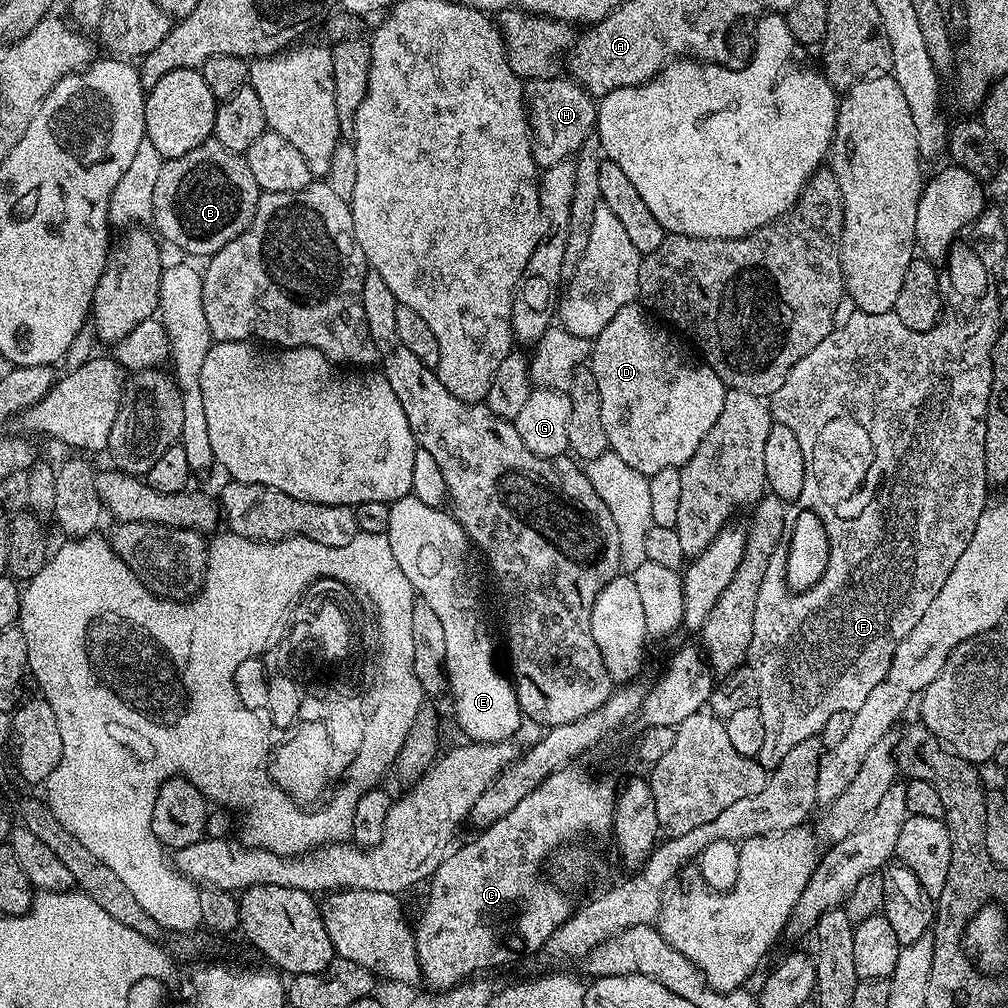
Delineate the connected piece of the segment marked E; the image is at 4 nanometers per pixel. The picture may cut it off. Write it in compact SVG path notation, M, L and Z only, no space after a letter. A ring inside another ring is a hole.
M411 494L404 496L401 500L394 500L390 508L390 524L386 533L390 542L390 550L394 553L394 558L398 561L398 566L402 566L402 574L406 574L406 578L410 582L412 591L416 593L419 599L426 602L426 606L430 606L430 610L434 610L434 614L438 614L439 620L442 622L442 631L446 638L446 658L444 659L444 670L446 673L446 688L452 692L452 704L456 707L456 720L460 723L460 728L465 732L469 741L478 744L496 744L500 740L511 741L512 735L520 728L520 720L522 721L522 713L520 711L520 703L516 697L516 685L512 683L507 675L500 673L500 668L496 665L496 644L492 641L492 632L488 629L488 624L483 620L481 613L474 608L471 612L464 612L464 608L456 608L456 600L452 600L452 521L456 519L451 511L444 508L435 508L434 506L426 506L426 502L418 502L418 498Z

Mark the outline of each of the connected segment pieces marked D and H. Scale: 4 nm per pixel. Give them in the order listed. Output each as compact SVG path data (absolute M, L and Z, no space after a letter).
M633 302L622 306L606 322L606 330L599 332L590 344L590 367L598 382L598 398L602 398L602 427L606 429L608 447L626 466L634 466L647 477L658 474L658 470L684 467L694 450L698 450L698 442L710 434L710 426L718 422L726 391L722 378L714 374L711 366L695 355L692 357L667 327L659 326L664 327Z
M553 78L550 80L530 80L524 85L524 102L528 109L528 126L532 133L532 153L537 168L543 170L558 166L558 162L572 160L596 127L597 101L588 89L571 78Z

